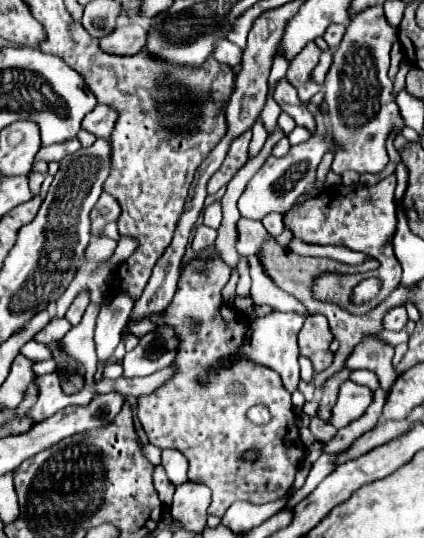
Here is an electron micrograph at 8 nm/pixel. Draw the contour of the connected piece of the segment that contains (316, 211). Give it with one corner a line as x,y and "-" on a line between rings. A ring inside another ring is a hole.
396,176
380,180
374,186
328,186
316,198
310,198
306,204
286,212
286,220
296,238
310,244
342,244
350,250
362,252
380,262
378,270
370,273
381,282
376,300
378,304
392,293
400,284
402,268
392,252
392,236
396,230
396,208
394,208
394,188

